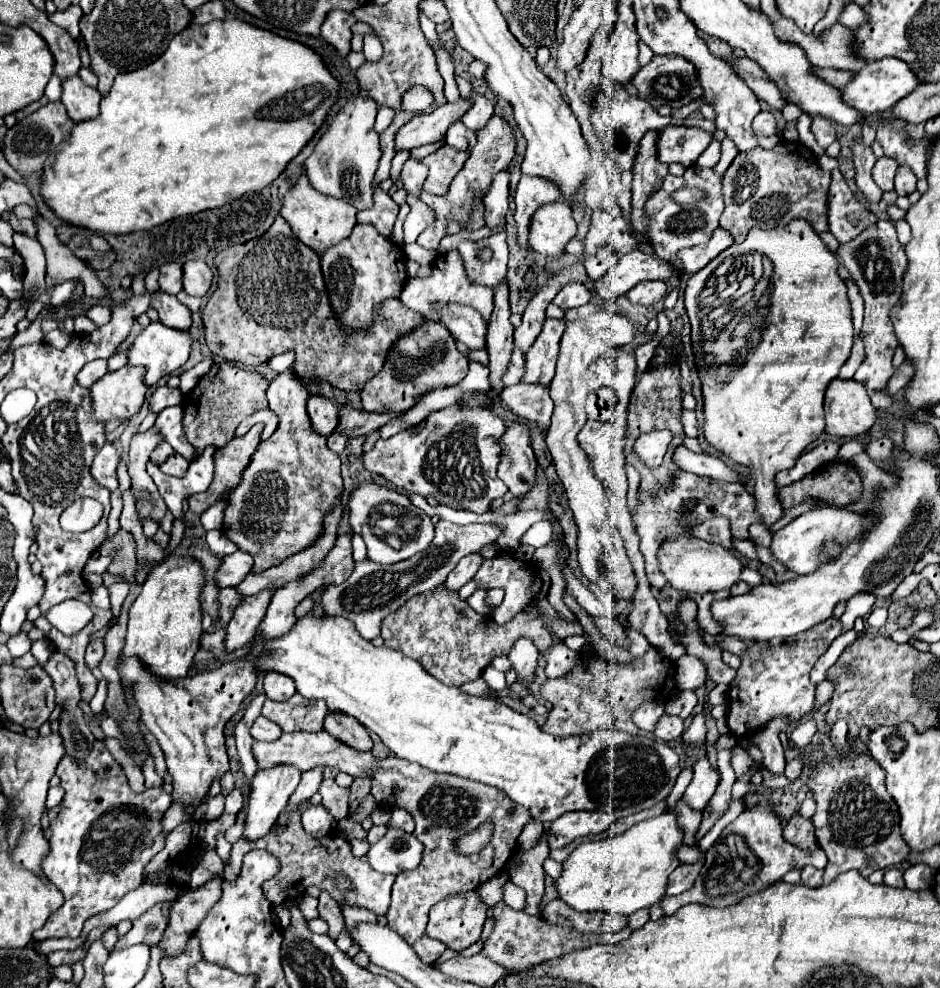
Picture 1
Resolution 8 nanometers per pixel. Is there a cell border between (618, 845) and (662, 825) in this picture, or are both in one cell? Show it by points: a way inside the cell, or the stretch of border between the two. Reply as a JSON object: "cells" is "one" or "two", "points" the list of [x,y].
{"cells":"one","points":[[640,838]]}

